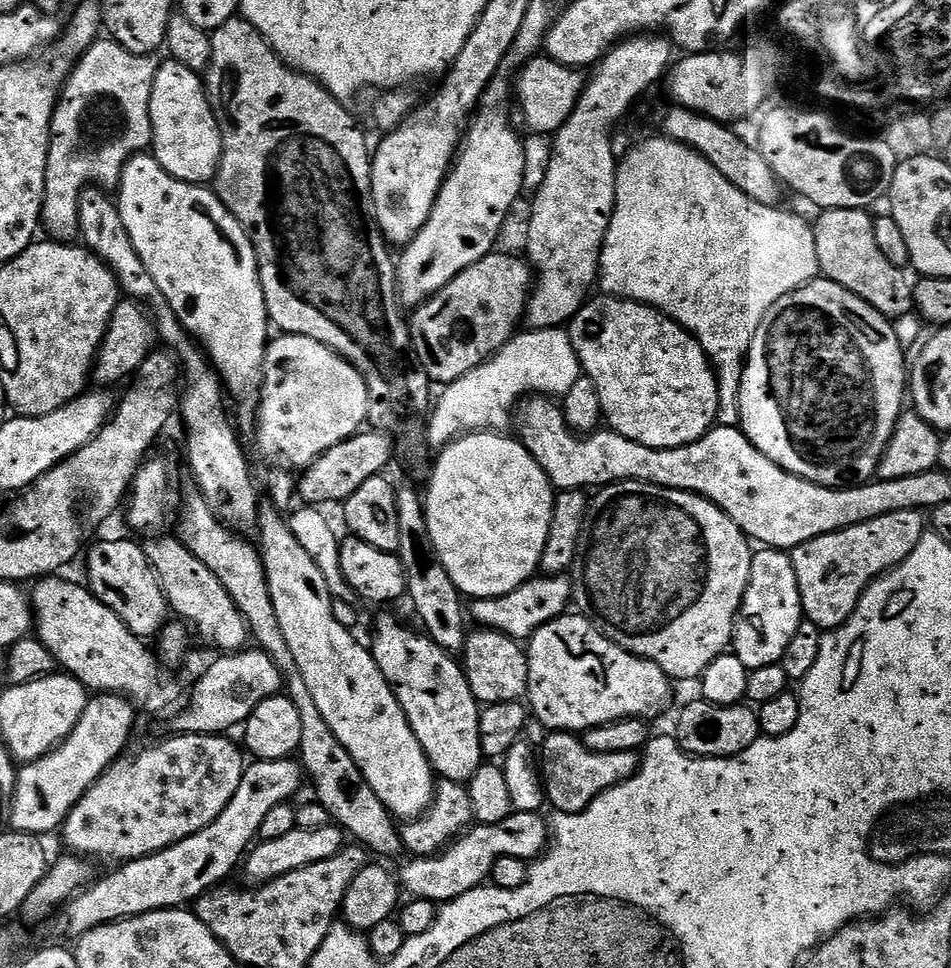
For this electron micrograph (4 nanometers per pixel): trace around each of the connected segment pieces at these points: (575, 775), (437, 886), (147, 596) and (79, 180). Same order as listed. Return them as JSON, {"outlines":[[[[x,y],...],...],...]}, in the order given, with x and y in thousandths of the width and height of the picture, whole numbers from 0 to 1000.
{"outlines":[[[[580,754],[575,757],[572,769],[566,773],[566,796],[570,803],[570,813],[577,832],[581,831],[585,839],[611,839],[625,829],[637,816],[647,810],[653,810],[673,792],[673,781],[668,777],[647,777],[646,779],[631,779],[614,770],[609,759],[600,756]]],[[[537,838],[535,843],[518,851],[502,850],[484,861],[472,871],[471,875],[455,884],[432,885],[419,899],[422,916],[432,927],[467,934],[504,917],[515,906],[519,890],[524,886],[545,886],[556,890],[575,876],[578,867],[578,855],[568,839]]],[[[105,558],[94,568],[90,606],[145,658],[162,656],[179,636],[172,611],[166,605],[151,567],[139,558]]],[[[103,39],[89,52],[88,57],[80,63],[75,79],[59,104],[59,113],[55,115],[55,139],[50,146],[50,162],[48,163],[48,180],[46,181],[46,214],[44,216],[44,231],[50,235],[52,245],[63,250],[72,250],[81,243],[84,230],[82,229],[82,205],[89,194],[103,194],[106,196],[118,196],[126,189],[126,180],[132,167],[140,161],[150,158],[160,148],[160,127],[158,126],[158,101],[160,100],[160,90],[164,73],[168,71],[169,63],[163,57],[150,58],[141,56],[123,45],[117,39]]]]}

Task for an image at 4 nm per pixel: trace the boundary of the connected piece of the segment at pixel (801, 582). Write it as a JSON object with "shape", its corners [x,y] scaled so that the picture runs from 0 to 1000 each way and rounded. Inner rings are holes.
{"shape":[[[940,527],[940,531],[927,531],[927,535],[912,537],[902,543],[864,552],[832,567],[835,593],[839,597],[839,614],[849,640],[856,643],[864,651],[874,651],[889,645],[894,634],[898,634],[912,607],[916,607],[917,602],[924,599],[931,591],[937,591],[939,587],[945,587],[954,579],[959,577],[961,564],[965,564],[965,560],[973,552],[974,533],[971,528]]]}

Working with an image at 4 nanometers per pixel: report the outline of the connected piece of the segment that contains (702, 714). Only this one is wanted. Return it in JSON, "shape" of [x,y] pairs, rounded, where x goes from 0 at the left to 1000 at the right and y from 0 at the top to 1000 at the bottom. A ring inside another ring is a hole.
{"shape":[[[739,721],[726,724],[711,744],[711,768],[726,781],[763,783],[780,779],[780,775],[793,771],[793,767],[801,760],[796,732],[791,729],[782,730],[781,726],[768,729],[749,727]]]}

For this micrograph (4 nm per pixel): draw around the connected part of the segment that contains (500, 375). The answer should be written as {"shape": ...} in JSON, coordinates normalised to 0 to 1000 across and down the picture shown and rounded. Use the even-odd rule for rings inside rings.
{"shape":[[[555,341],[552,344],[552,347],[539,346],[534,354],[526,358],[525,364],[514,368],[508,376],[504,376],[502,380],[494,382],[486,390],[482,390],[476,397],[470,398],[466,402],[467,406],[464,407],[463,414],[460,417],[457,414],[456,420],[449,431],[449,433],[451,432],[450,455],[455,459],[455,464],[462,465],[493,446],[529,443],[529,438],[531,441],[535,437],[535,427],[539,425],[540,418],[552,407],[566,403],[569,409],[592,411],[604,395],[610,390],[612,387],[610,371],[606,369],[606,363],[596,342],[565,343]]]}

